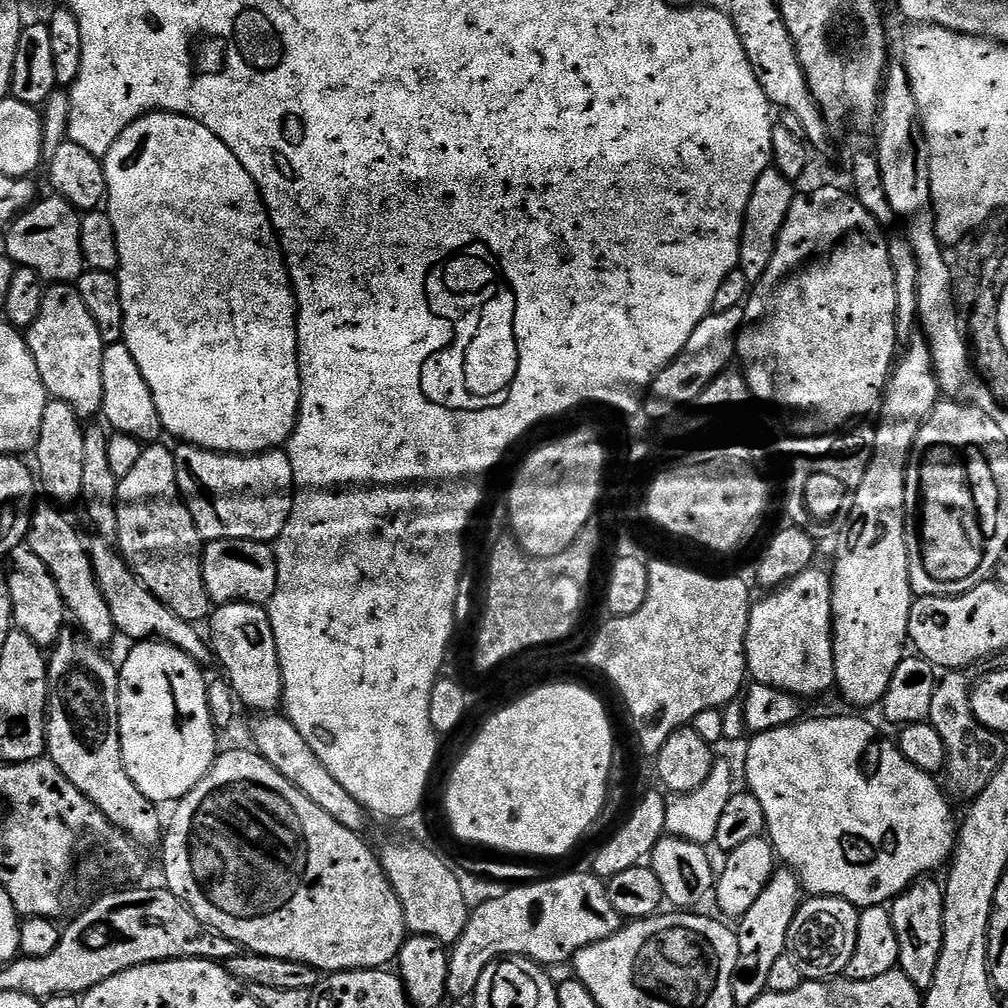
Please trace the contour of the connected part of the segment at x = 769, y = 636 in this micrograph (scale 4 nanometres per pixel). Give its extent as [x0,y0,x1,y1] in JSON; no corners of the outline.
[744,566,836,696]

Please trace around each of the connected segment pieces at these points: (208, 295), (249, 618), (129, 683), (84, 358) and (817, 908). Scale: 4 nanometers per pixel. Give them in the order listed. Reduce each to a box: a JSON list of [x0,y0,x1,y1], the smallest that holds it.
[[102,112,300,456],[206,604,284,714],[118,639,218,806],[26,282,106,418],[786,896,860,982]]

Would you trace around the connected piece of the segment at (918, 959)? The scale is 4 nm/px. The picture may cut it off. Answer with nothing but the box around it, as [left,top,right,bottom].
[890,878,944,990]

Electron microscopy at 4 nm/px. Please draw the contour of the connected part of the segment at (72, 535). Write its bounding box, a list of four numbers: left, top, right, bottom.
[26,502,117,646]

